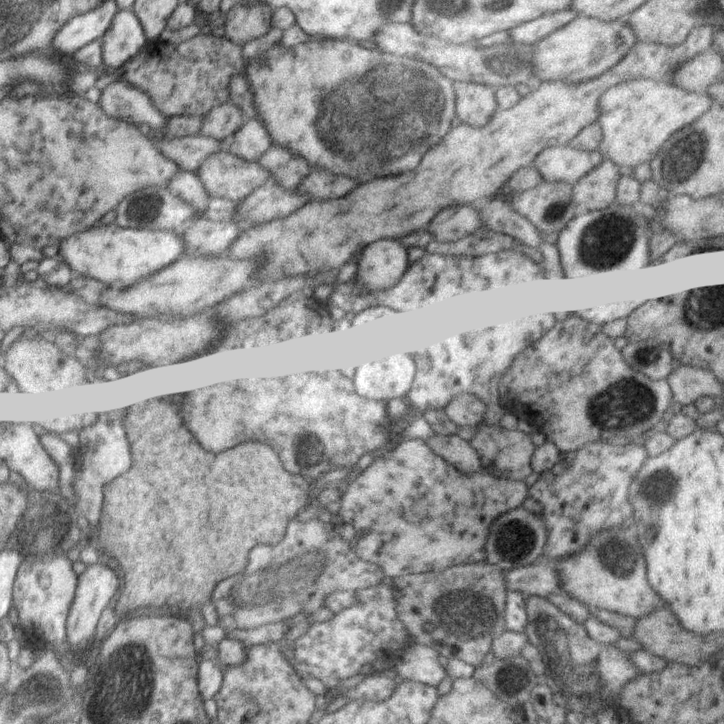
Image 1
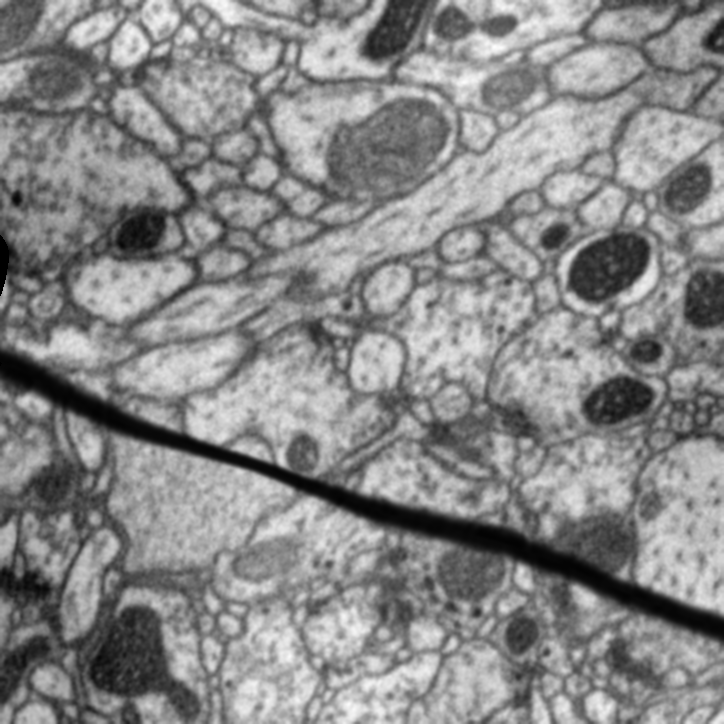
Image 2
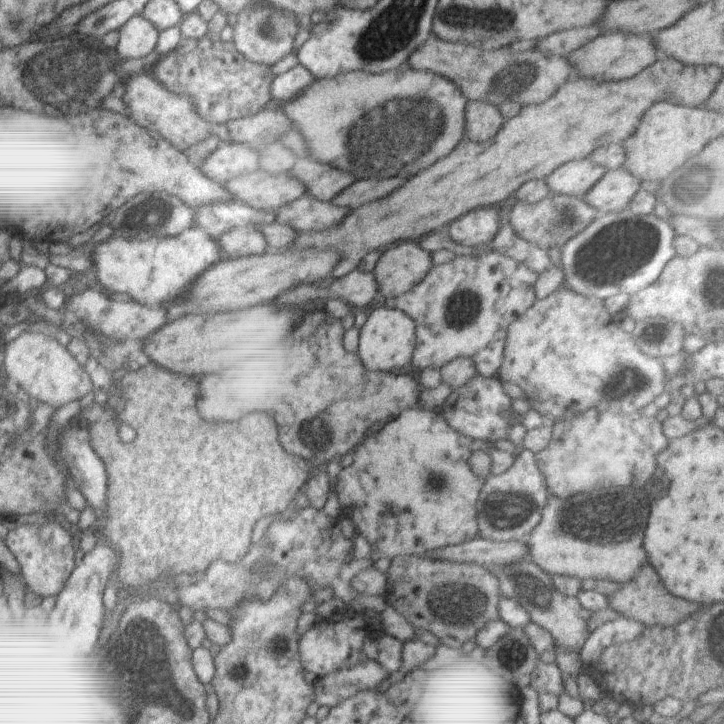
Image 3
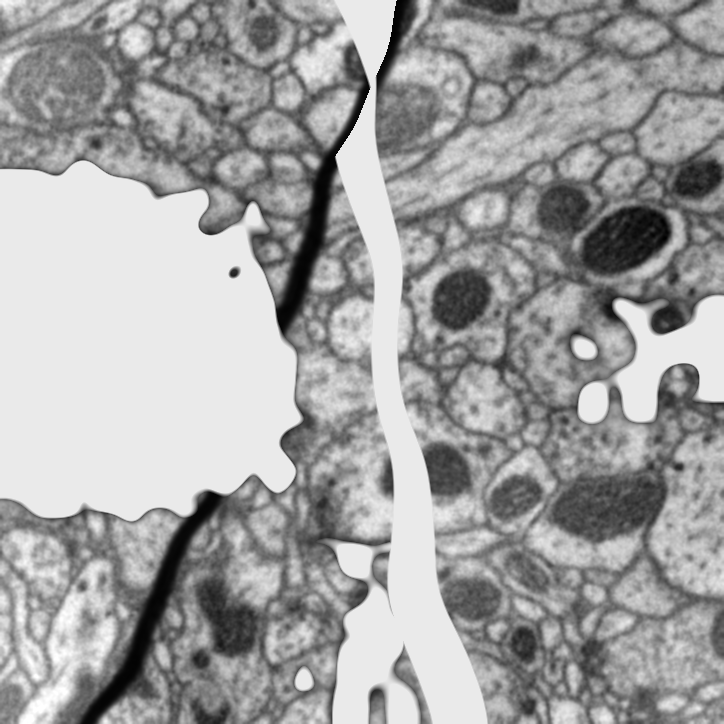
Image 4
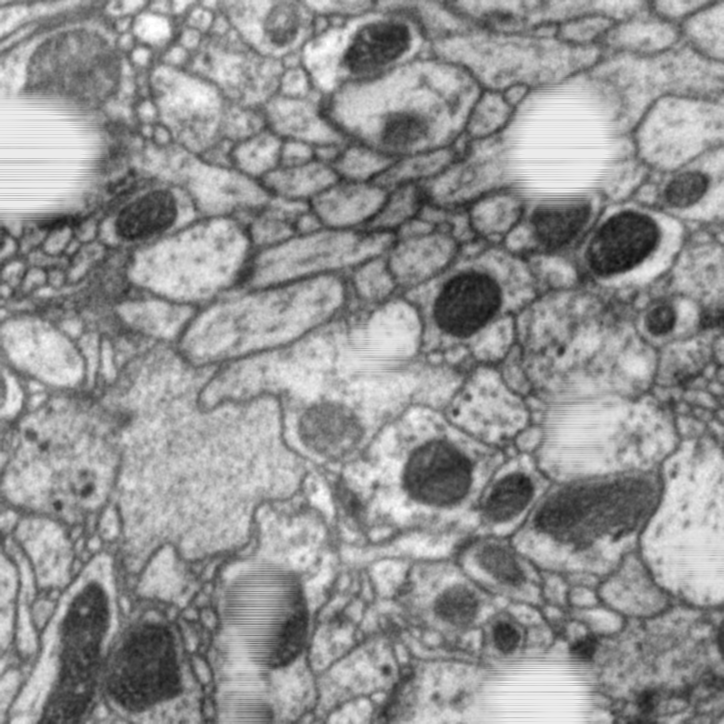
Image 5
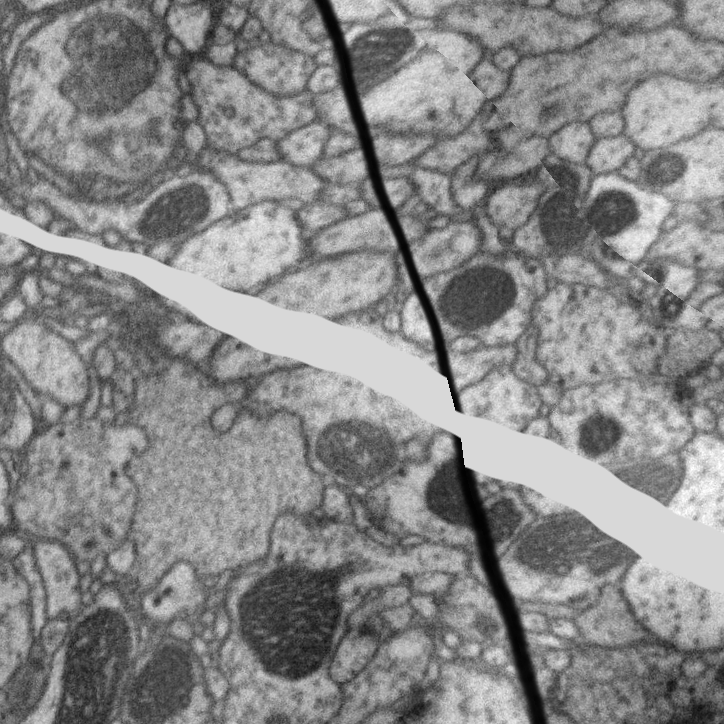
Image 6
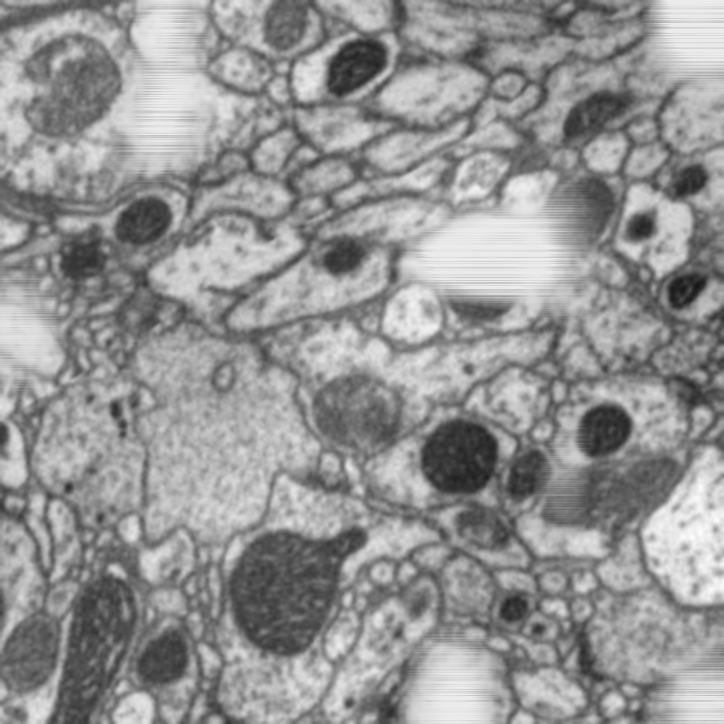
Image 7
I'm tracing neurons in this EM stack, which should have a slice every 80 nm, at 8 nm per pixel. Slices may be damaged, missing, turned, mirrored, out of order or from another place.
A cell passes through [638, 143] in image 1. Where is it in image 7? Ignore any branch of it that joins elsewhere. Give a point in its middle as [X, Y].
[709, 111]

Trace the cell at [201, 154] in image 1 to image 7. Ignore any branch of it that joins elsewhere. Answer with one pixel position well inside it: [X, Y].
[269, 157]

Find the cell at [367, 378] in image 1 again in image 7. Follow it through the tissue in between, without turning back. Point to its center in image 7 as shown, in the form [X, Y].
[413, 315]

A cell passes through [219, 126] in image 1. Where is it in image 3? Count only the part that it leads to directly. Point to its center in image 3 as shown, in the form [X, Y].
[257, 131]

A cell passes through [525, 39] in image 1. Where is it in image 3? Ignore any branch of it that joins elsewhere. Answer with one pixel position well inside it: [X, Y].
[561, 44]

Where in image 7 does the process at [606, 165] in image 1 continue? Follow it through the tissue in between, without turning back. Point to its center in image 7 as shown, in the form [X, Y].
[643, 161]

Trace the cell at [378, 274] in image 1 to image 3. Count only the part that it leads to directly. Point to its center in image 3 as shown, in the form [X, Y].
[402, 266]

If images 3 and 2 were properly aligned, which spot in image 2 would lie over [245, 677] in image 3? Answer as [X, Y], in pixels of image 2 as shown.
[251, 662]

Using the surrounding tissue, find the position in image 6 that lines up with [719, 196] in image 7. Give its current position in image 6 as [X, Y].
[691, 183]

